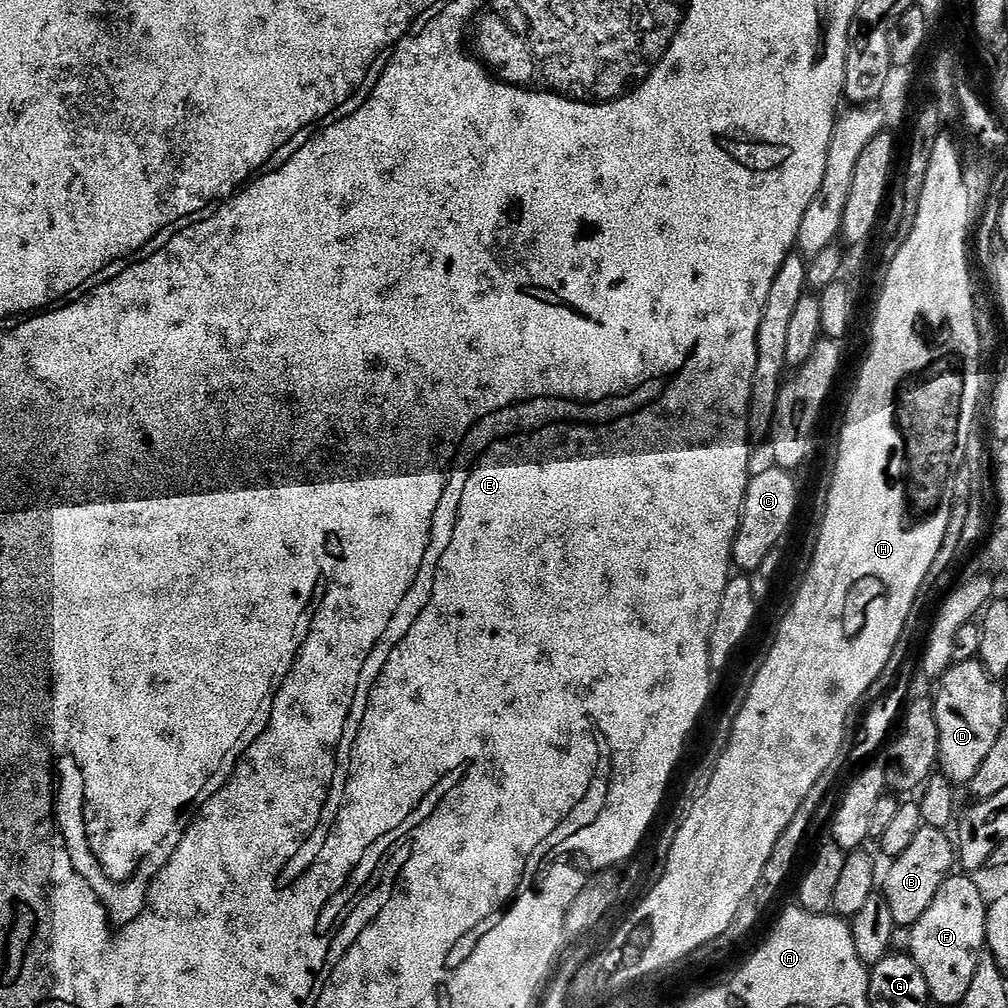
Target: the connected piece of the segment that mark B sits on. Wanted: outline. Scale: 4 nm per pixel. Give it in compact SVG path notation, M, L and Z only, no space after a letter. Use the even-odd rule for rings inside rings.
M921 826L914 834L910 846L906 846L904 853L889 863L892 865L885 870L884 881L881 884L879 881L878 888L882 893L884 905L892 916L893 925L916 924L918 918L922 918L922 914L928 909L942 882L949 875L948 867L954 864L954 844L953 841L952 844L948 841L948 834L942 828Z

